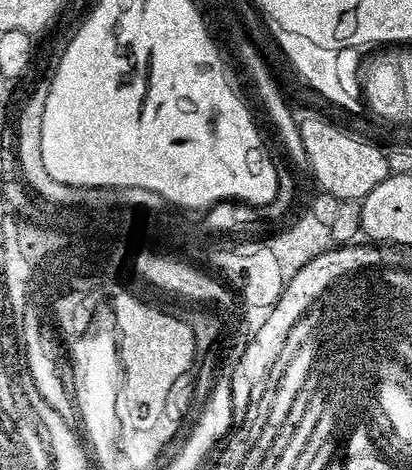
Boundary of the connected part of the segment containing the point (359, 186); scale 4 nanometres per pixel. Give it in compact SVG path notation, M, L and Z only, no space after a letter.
M298 108L293 113L304 152L307 154L309 173L314 173L314 178L323 191L331 193L339 200L361 200L391 173L385 149L349 134L349 129L335 126L316 112Z

